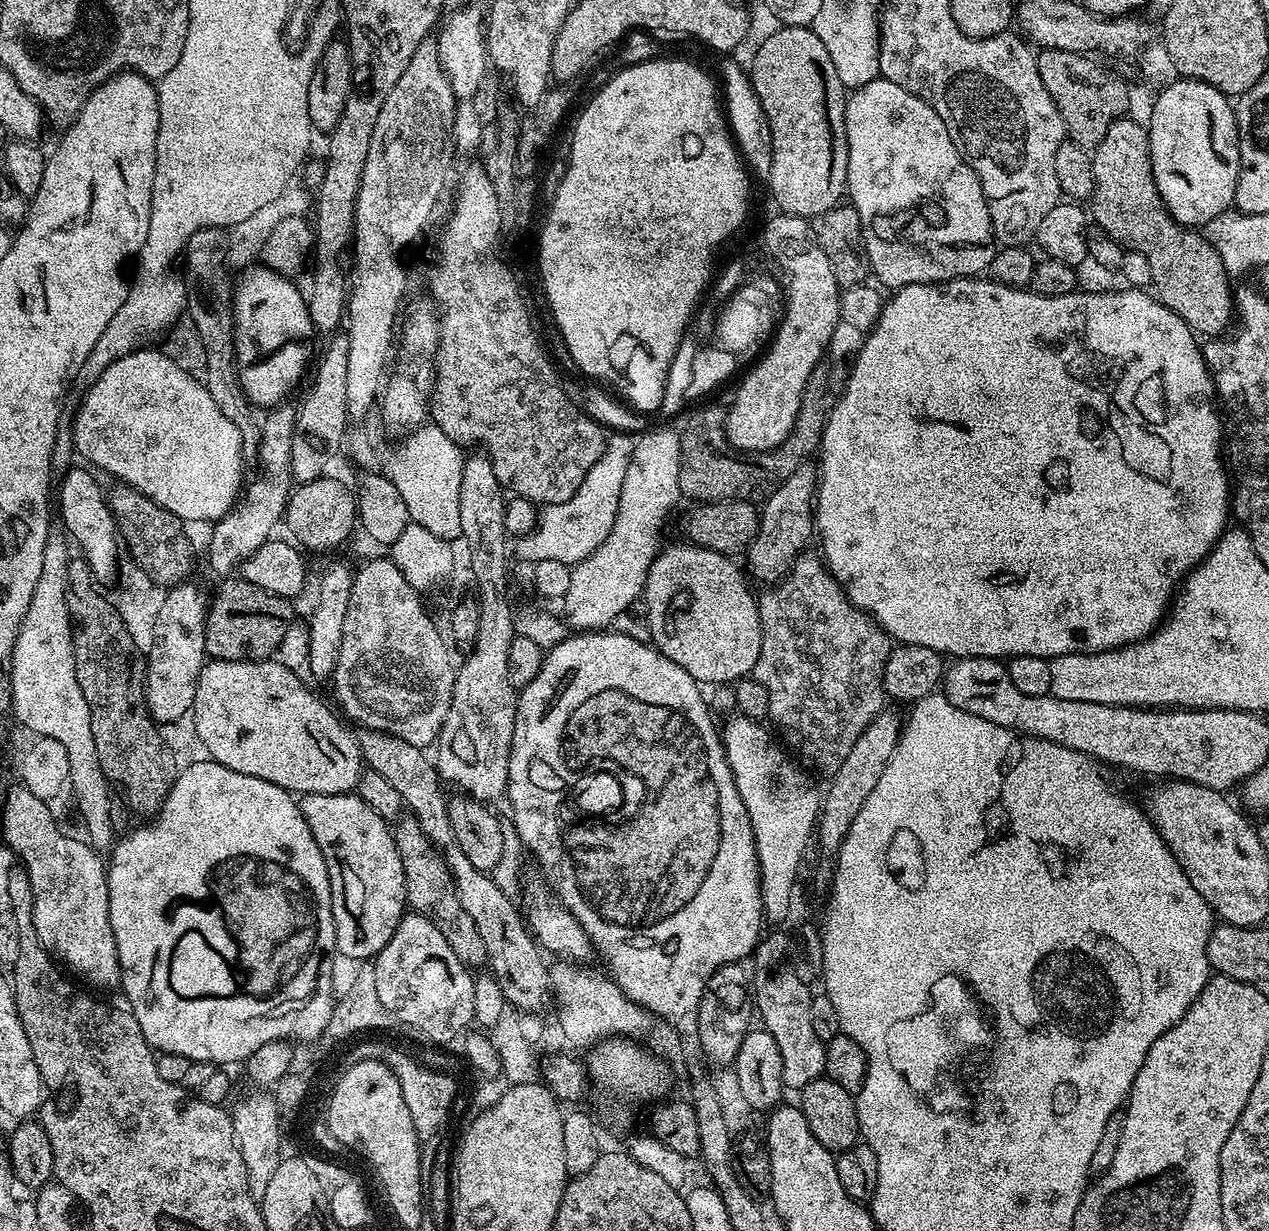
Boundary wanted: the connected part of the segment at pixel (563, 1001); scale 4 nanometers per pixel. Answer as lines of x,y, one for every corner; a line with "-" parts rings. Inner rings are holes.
558,960
549,969
552,998
558,1008
558,1022
565,1038
581,1050
611,1038
640,1038
654,1025
651,1012
645,1011
618,987
611,977
596,976
575,963

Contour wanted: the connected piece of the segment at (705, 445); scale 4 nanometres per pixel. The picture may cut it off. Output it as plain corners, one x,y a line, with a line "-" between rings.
821,362
814,366
810,378
806,382
806,390
802,394
800,403
800,413
796,419
796,424
790,430
790,434
778,447
770,452
749,452
747,454
740,451
728,441
724,434
724,417
726,415
723,407
712,404
709,408
700,408
688,421
684,428
679,429
680,433
680,469
678,470
678,482
680,491
685,497
688,496
692,502
703,502
705,504
717,504
720,500
751,500
753,502
763,502
768,499
774,490
798,470
798,466
809,463
820,451
820,439
824,433
824,427
828,421
830,411
830,399
828,400
828,368
827,363

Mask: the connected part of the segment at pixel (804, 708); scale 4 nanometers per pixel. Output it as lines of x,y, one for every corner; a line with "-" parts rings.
801,554
797,556
779,583
769,587
765,591
768,593
764,597
762,595
759,597
762,646
754,669
754,677
769,692
768,716
770,720
776,723
777,729
775,728
775,731
777,733
780,731
784,735
785,741
783,740
783,743
795,753
799,763
805,769
811,770
813,773
815,773
814,771
821,772
824,778
831,778
838,770
838,766
842,766
842,762
846,762
846,754
850,754
854,742
858,742
858,738
862,738
862,730
866,730
866,726
870,726
870,722
885,707
886,695
883,687
883,671
886,670
887,659
890,658
894,641
878,621
873,620
868,613
862,611
861,608
854,607
848,601
847,591
841,588
840,583
833,578
831,572
828,571
828,565
824,563
823,559
819,555
808,555

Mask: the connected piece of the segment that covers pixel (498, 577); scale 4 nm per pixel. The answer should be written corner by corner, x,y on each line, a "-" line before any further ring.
468,454
464,457
464,465
462,466
462,490
460,491
460,501
458,502
458,514
462,518
462,530
460,531
460,535
463,543
468,543
468,560
472,563
472,576
476,579
477,586
480,587
480,592
478,592
480,603
478,634
470,647
470,651
467,653
469,656
465,658
464,665
459,665
459,667
456,668
454,690
450,698
450,710
446,710
446,722
442,726
438,737
438,749
440,748
440,753
435,753
434,763
445,785
452,787
453,784
456,790
459,790
465,796
471,796
474,800
492,802
488,800
496,800
499,796
501,799
508,791
508,767
510,766
510,750
512,749
512,739
514,738
516,701
518,699
518,689
510,682
510,642
514,642
517,633
515,630
514,609
512,610
511,606
508,605
508,596
504,593
504,587
508,584
508,560
510,561
510,535
506,528
506,489
498,482
498,478
492,469
492,463
483,455
476,455
477,456
471,456
471,454

